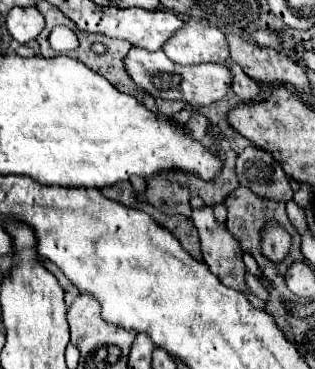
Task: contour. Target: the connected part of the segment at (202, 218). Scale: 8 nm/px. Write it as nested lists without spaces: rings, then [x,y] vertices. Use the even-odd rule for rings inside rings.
[[[211,207],[193,211],[191,219],[199,231],[203,261],[209,265],[211,273],[215,273],[229,287],[249,293],[245,285],[247,267],[243,263],[241,245],[233,239],[233,235],[229,235],[225,223],[217,223]]]

